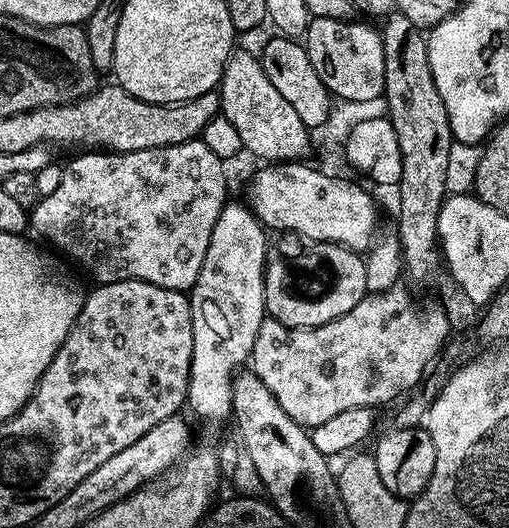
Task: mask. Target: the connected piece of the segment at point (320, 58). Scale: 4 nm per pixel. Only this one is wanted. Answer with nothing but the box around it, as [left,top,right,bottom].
[303,17,385,101]

